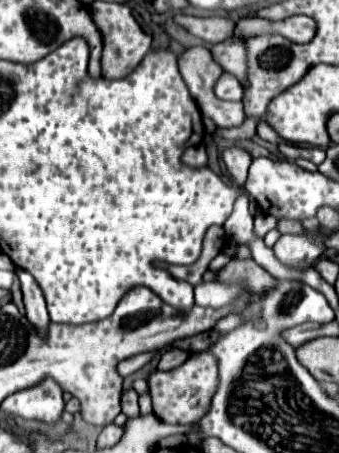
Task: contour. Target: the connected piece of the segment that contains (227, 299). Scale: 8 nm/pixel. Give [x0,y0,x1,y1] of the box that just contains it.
[195,283,241,309]

